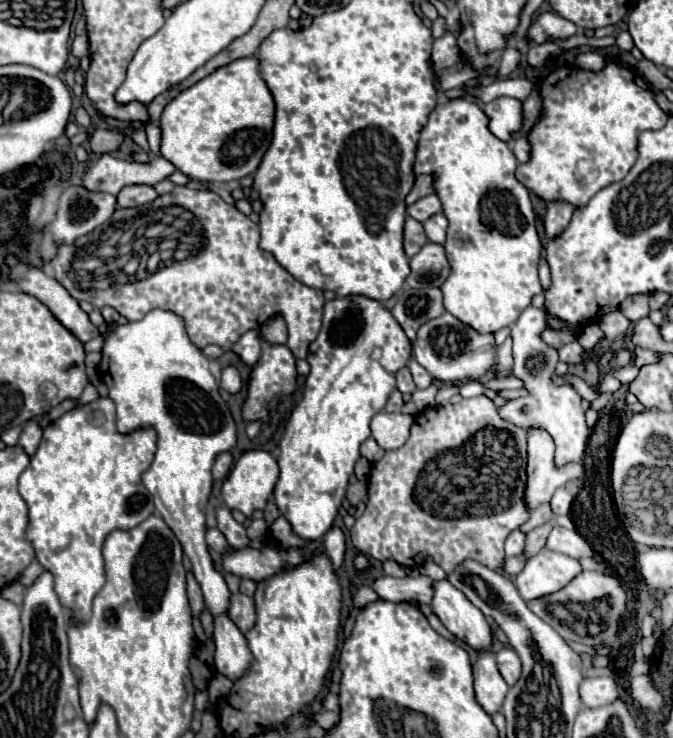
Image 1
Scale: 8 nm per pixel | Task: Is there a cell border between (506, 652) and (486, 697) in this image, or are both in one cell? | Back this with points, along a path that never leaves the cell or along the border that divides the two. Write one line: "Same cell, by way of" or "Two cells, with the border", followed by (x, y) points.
Two cells, with the border (494, 653), (499, 673), (501, 673), (505, 683), (510, 688)

